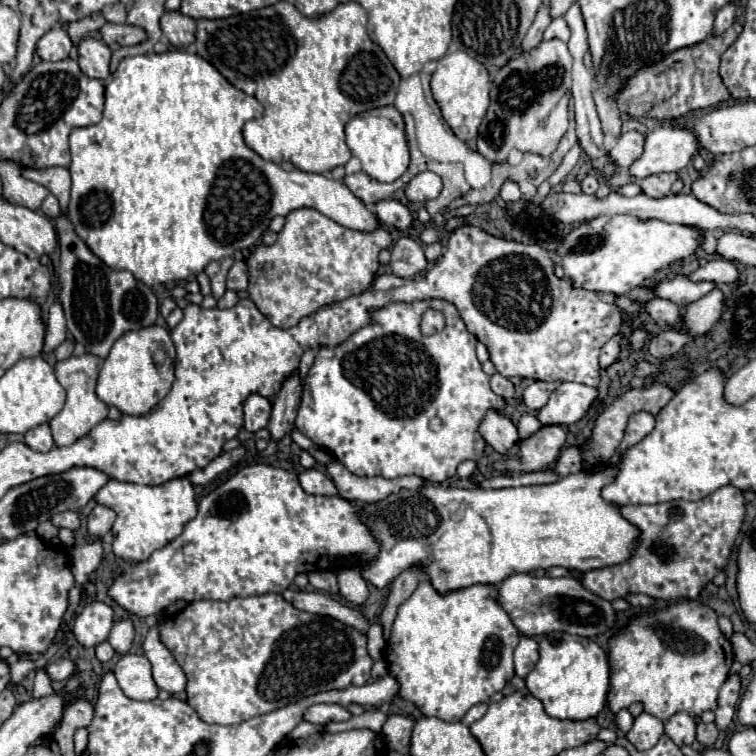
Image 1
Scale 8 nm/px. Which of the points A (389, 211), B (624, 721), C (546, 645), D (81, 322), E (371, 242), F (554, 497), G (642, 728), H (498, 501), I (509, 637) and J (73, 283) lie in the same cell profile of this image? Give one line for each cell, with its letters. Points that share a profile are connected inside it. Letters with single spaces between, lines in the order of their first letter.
A
B
C
D J
E
F H
G
I

